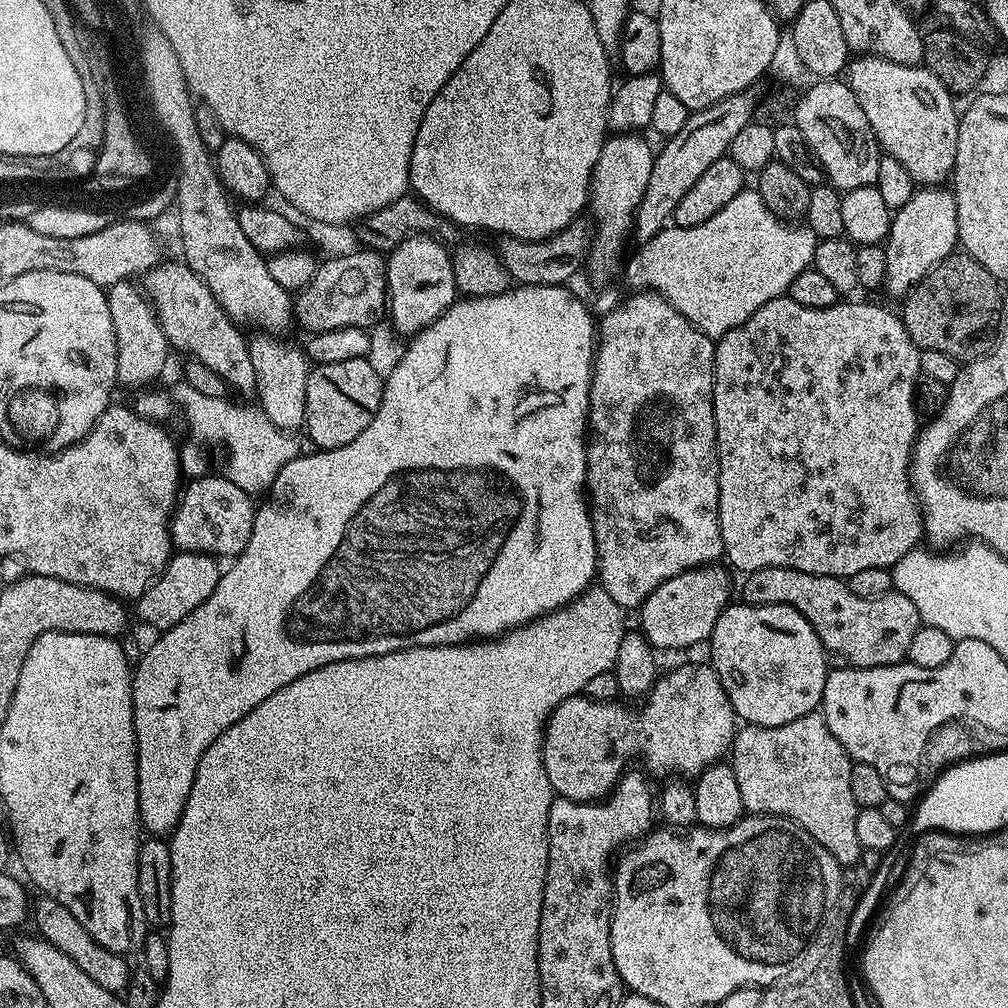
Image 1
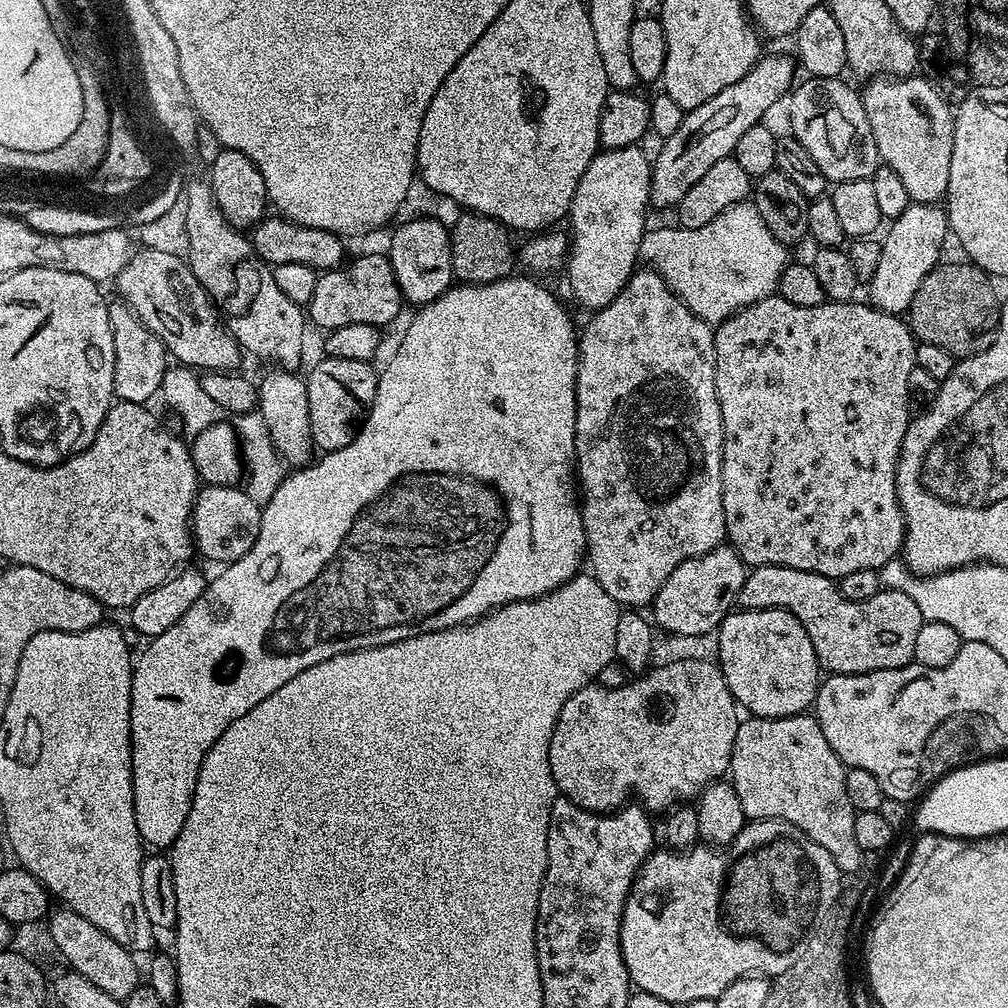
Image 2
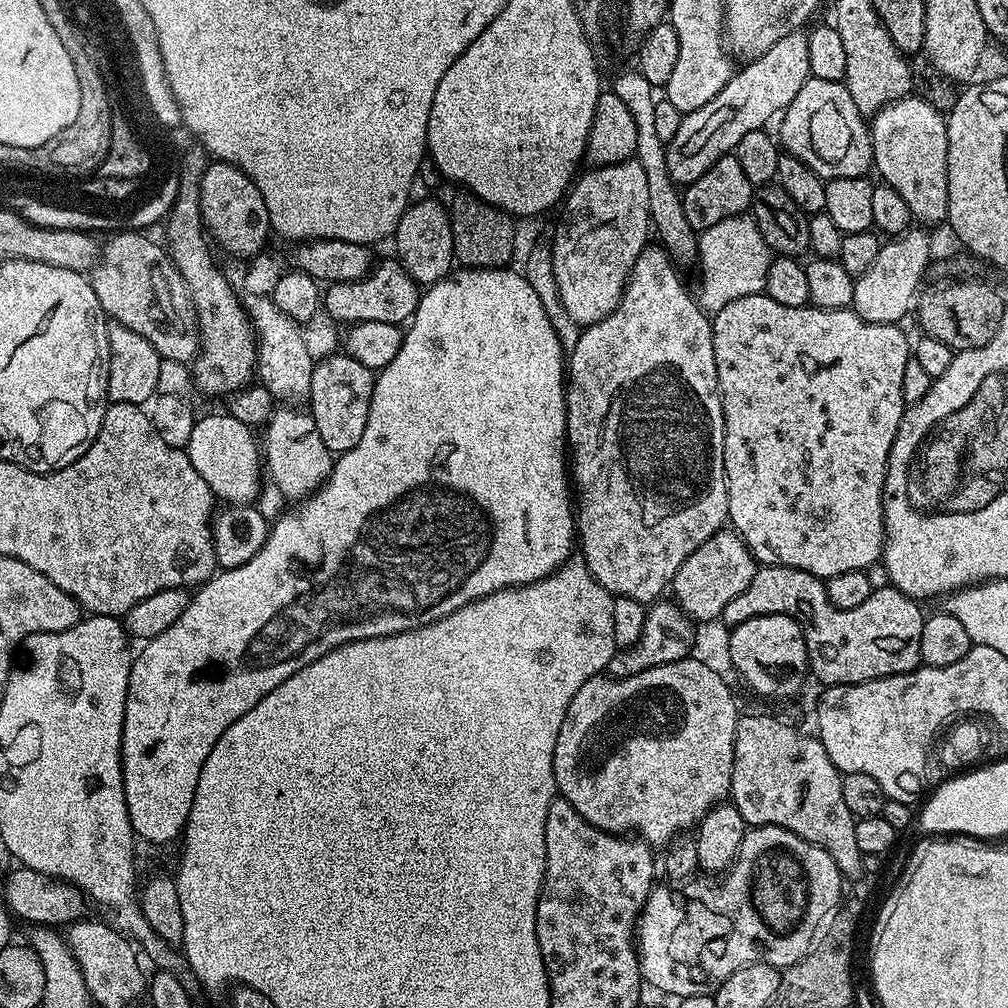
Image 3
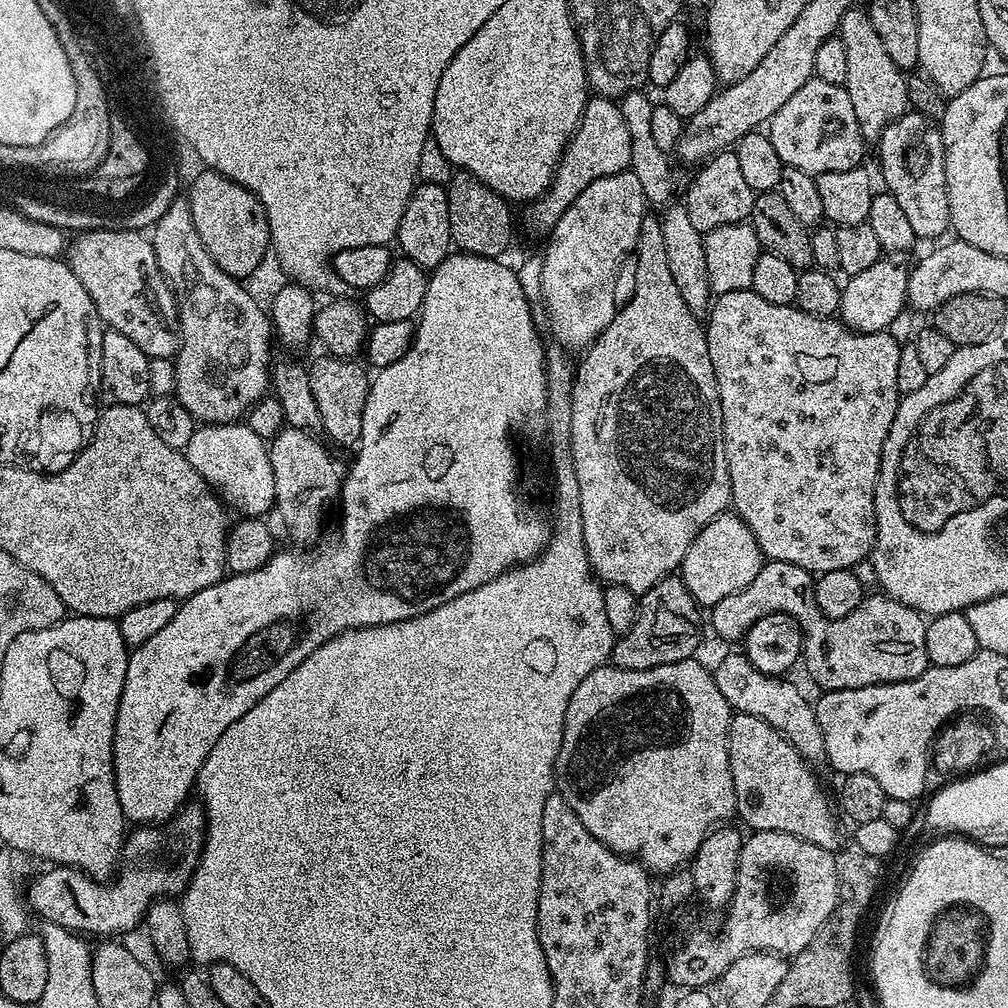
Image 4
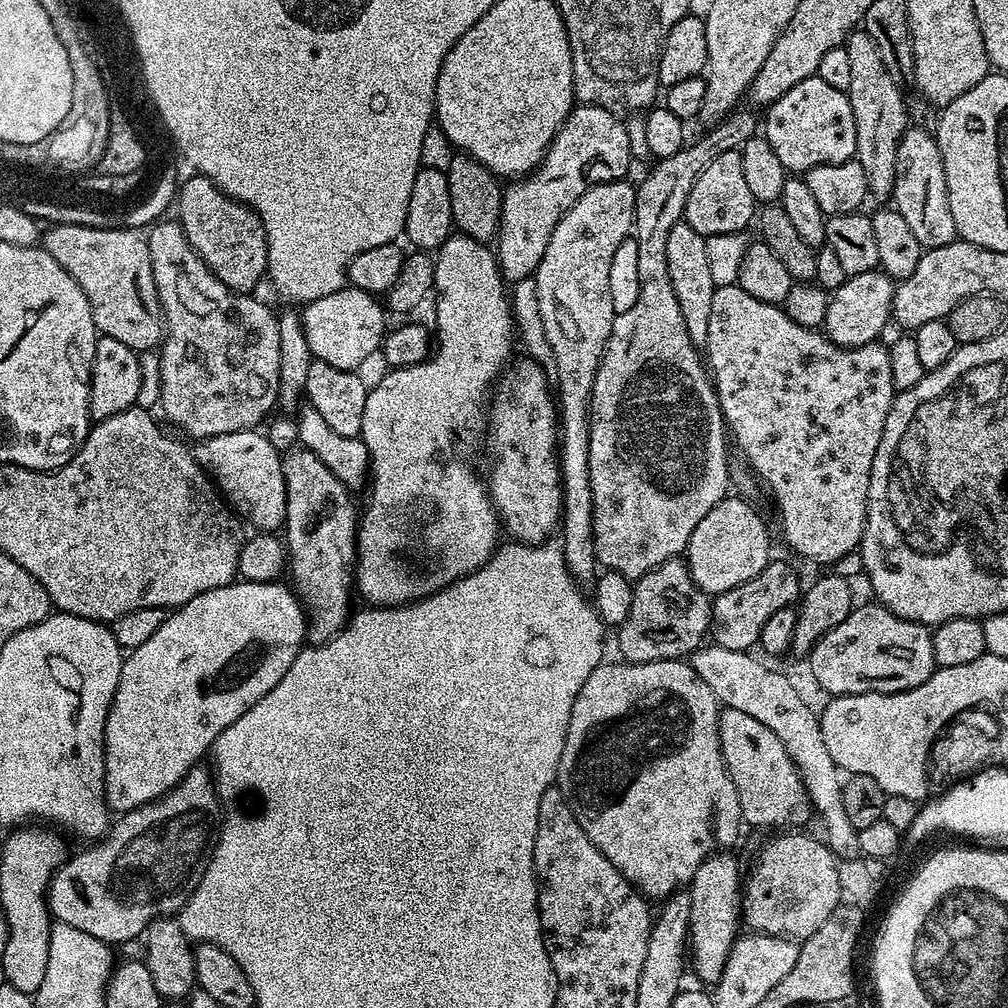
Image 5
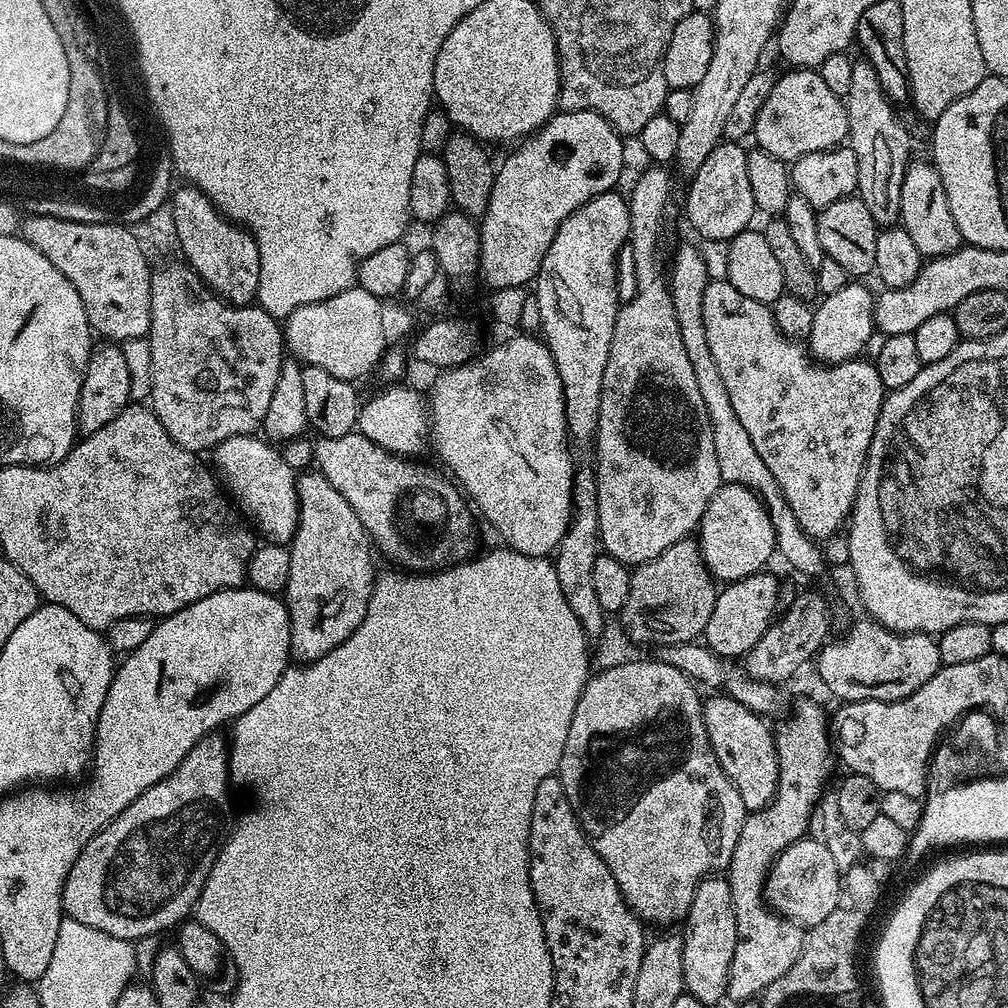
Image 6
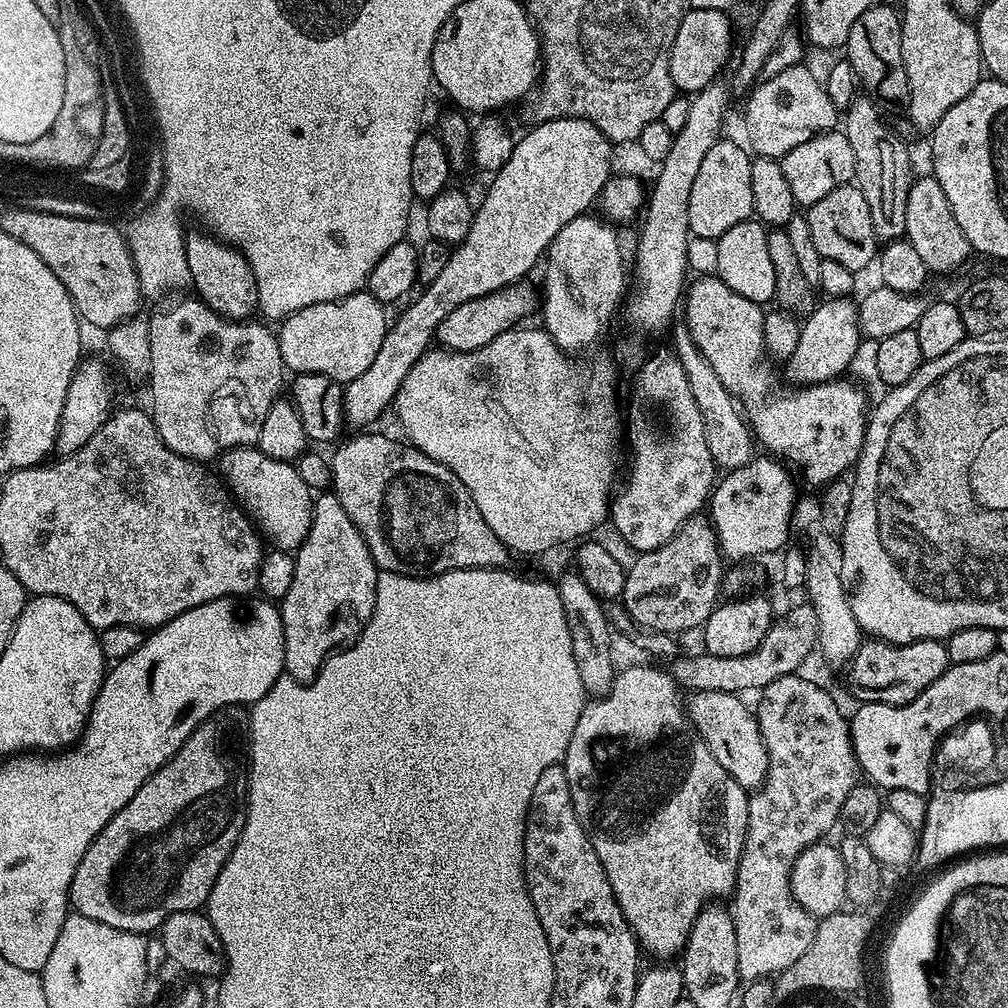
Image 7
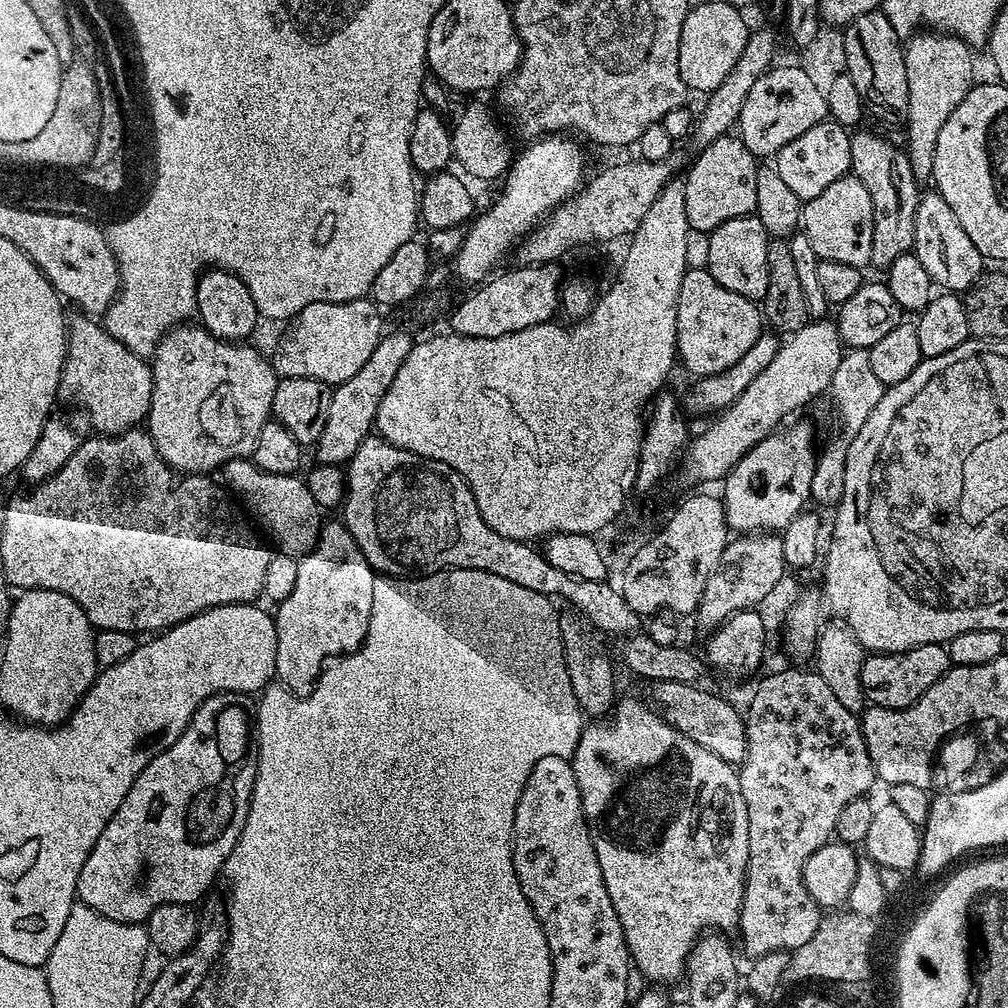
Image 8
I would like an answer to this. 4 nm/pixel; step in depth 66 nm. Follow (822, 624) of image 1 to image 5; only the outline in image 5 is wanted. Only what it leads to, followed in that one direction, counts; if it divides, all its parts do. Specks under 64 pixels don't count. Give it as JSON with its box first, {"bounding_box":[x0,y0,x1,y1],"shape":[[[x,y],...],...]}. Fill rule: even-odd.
{"bounding_box":[711,559,937,697],"shape":[[[773,559],[762,574],[754,574],[750,582],[742,582],[742,586],[734,586],[734,590],[726,590],[712,600],[711,639],[716,646],[726,647],[727,650],[747,652],[755,649],[760,642],[762,626],[766,626],[766,618],[780,608],[795,605],[801,595],[802,583],[796,577],[795,570]],[[871,603],[853,607],[851,614],[816,644],[814,667],[818,683],[829,697],[914,690],[937,669],[929,625],[903,620],[883,604]]]}

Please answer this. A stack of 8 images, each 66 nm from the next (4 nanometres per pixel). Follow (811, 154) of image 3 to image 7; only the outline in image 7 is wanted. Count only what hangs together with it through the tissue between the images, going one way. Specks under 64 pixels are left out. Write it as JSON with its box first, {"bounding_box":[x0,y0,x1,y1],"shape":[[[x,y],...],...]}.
{"bounding_box":[746,66,838,158],"shape":[[[808,66],[782,70],[782,74],[774,74],[774,78],[760,80],[746,99],[746,144],[756,156],[782,158],[794,150],[794,146],[802,146],[802,142],[810,142],[810,138],[818,134],[833,131],[838,124],[838,110],[834,102],[830,102],[830,94],[826,94],[821,77],[815,76]]]}

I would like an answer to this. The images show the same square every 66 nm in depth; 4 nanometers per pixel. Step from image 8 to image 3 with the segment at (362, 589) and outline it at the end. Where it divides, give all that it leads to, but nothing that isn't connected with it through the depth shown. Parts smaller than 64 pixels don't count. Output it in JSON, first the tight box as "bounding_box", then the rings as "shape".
{"bounding_box":[262,406,334,502],"shape":[[[280,406],[273,411],[272,417],[268,419],[264,440],[262,436],[262,458],[266,463],[266,468],[272,471],[271,483],[278,486],[278,490],[292,502],[299,502],[305,496],[311,496],[325,480],[332,474],[334,463],[334,453],[322,442],[322,434],[314,426],[314,418],[307,411],[296,406]]]}

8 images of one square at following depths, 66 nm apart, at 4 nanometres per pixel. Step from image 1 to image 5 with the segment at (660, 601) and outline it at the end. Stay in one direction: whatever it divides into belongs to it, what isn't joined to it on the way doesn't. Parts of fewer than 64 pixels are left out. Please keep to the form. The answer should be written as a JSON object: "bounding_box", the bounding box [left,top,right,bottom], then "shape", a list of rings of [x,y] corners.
{"bounding_box":[686,495,773,598],"shape":[[[735,495],[725,496],[702,522],[698,522],[698,526],[694,526],[686,549],[692,581],[712,598],[721,596],[726,590],[734,590],[734,586],[742,586],[742,582],[750,582],[754,574],[762,574],[773,555],[772,540],[763,518],[746,501],[739,500],[744,498]]]}

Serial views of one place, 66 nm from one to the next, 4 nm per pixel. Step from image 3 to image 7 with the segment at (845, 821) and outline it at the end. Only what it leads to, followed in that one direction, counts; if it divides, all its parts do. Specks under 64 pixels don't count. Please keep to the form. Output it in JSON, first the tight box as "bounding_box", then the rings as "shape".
{"bounding_box":[686,690,768,790],"shape":[[[706,690],[692,692],[692,701],[686,704],[686,712],[697,736],[718,758],[722,770],[738,782],[745,790],[755,790],[764,783],[764,775],[768,773],[768,755],[762,742],[762,734],[758,730],[756,713],[751,707],[743,704],[741,697],[735,692],[719,692]]]}

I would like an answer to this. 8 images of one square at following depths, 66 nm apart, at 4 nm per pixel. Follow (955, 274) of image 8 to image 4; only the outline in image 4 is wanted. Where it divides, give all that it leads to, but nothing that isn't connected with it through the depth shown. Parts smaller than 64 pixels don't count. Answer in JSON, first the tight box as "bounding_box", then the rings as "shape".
{"bounding_box":[878,110,950,241],"shape":[[[909,110],[884,127],[878,141],[883,187],[902,206],[906,219],[921,241],[932,240],[950,228],[950,202],[946,190],[944,143],[939,127],[921,112]]]}

